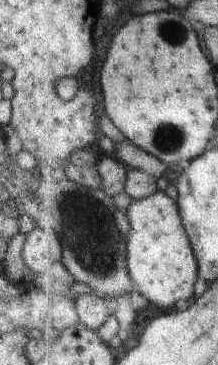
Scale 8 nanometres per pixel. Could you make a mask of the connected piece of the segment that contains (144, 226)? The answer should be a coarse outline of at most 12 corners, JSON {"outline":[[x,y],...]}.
{"outline":[[165,192],[127,210],[133,285],[159,309],[195,295],[196,249]]}

